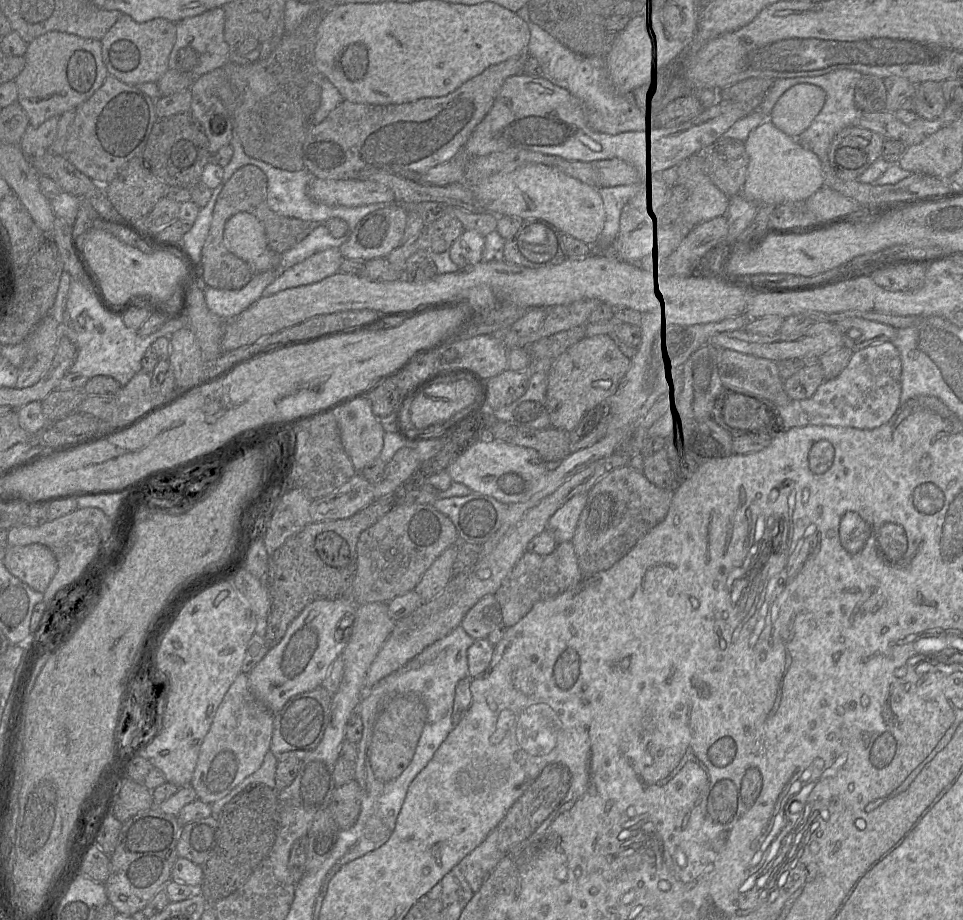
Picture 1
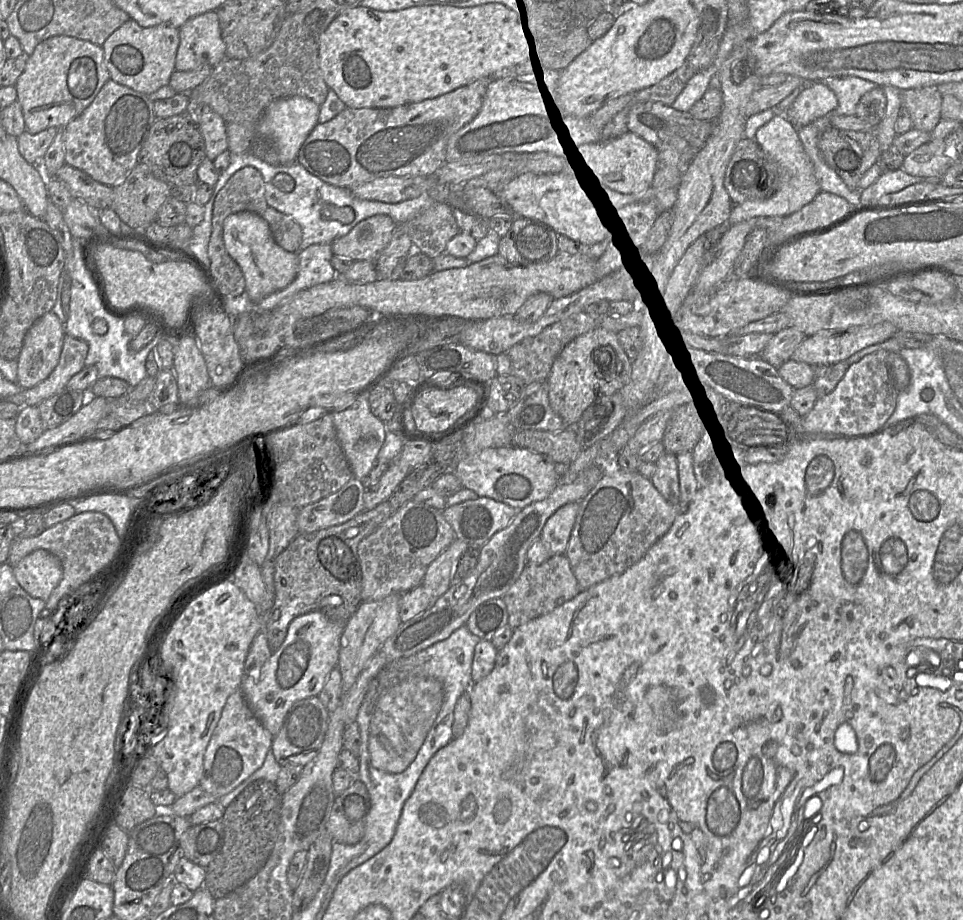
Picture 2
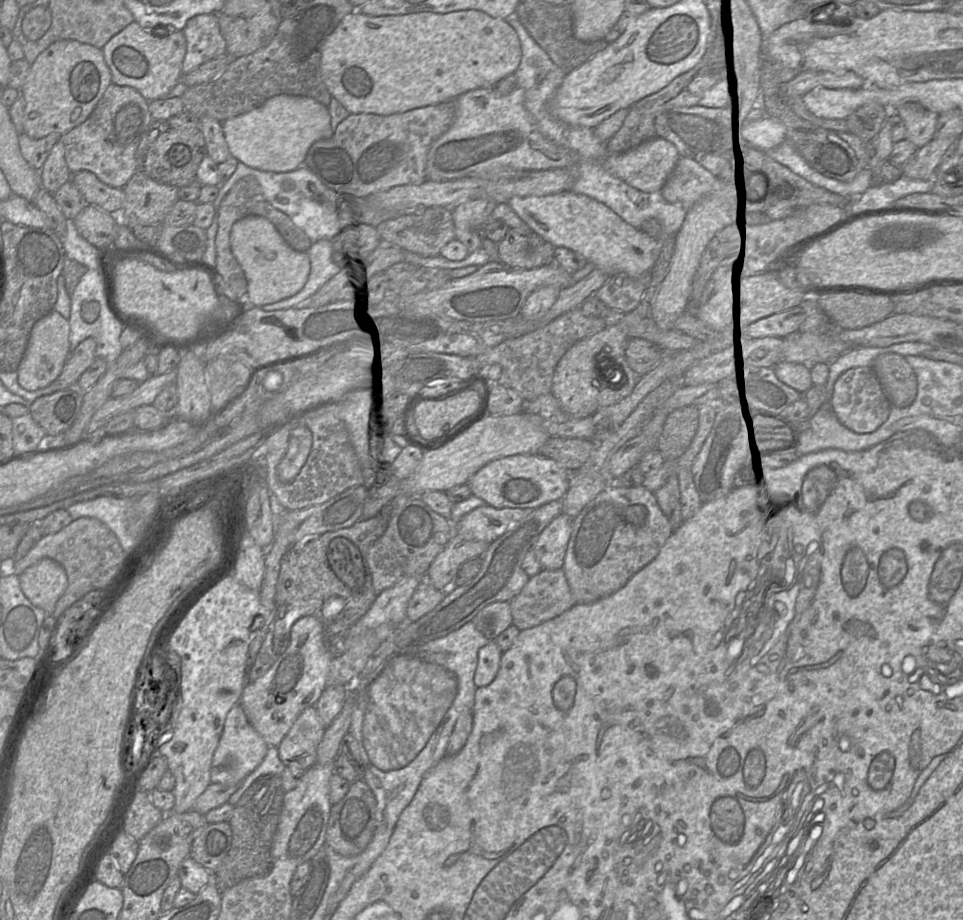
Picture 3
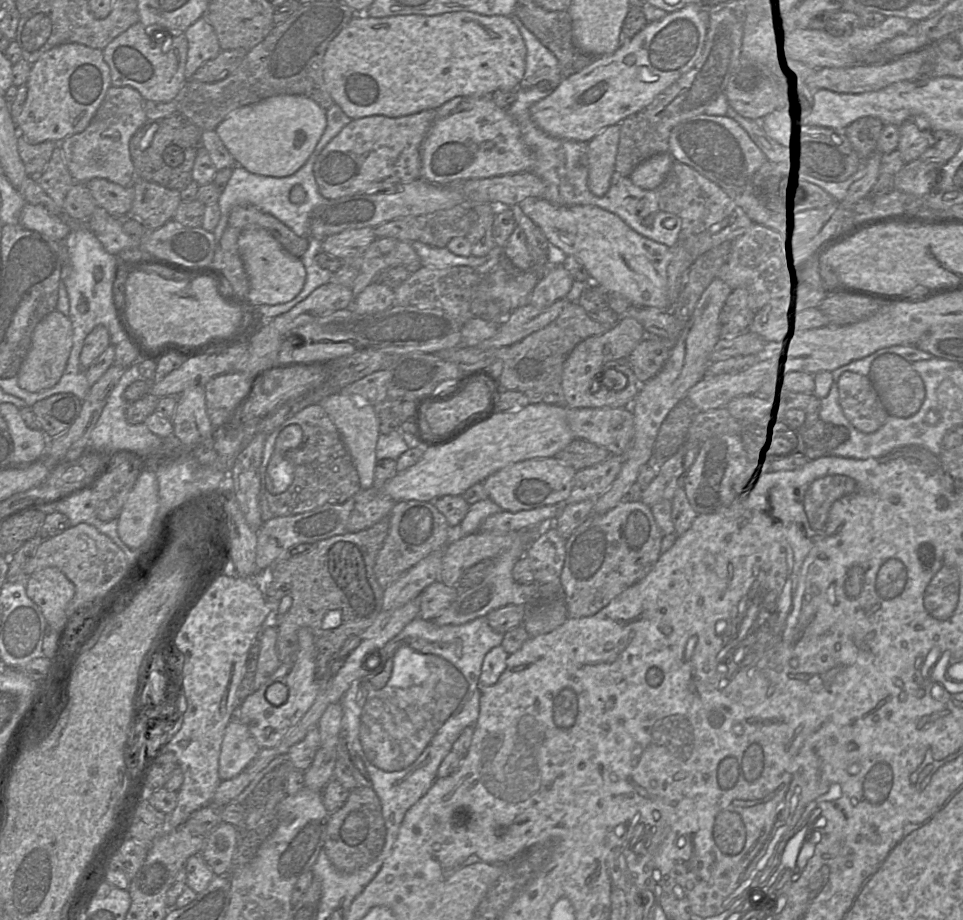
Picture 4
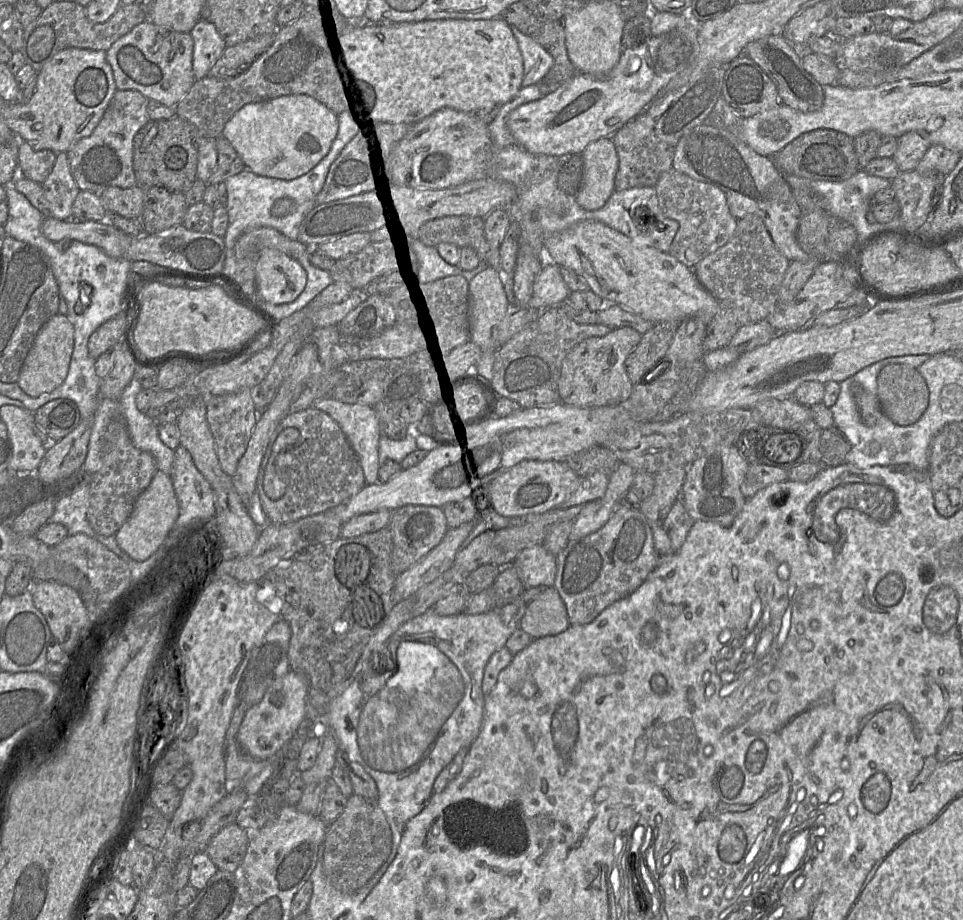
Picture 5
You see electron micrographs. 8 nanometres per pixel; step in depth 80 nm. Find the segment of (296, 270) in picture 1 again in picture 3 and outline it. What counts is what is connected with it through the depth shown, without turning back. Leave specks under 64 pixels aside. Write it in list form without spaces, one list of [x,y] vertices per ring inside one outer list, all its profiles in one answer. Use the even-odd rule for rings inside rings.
[[[322,239],[313,242],[306,253],[310,260],[310,272],[303,288],[289,298],[260,306],[263,311],[285,310],[295,307],[317,292],[338,272],[331,259],[332,246],[330,240]]]

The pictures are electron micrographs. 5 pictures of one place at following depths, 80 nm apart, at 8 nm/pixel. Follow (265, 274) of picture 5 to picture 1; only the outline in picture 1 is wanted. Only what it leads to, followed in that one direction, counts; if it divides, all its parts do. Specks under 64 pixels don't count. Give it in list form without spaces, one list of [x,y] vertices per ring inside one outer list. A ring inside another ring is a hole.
[[[238,212],[226,222],[224,228],[224,244],[237,257],[244,260],[251,268],[253,275],[275,268],[280,261],[280,254],[272,251],[263,223],[248,212]]]

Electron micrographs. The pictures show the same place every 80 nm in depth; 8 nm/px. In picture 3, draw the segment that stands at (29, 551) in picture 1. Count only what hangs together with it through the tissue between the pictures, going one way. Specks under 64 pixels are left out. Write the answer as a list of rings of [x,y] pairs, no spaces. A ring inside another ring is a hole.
[[[42,558],[19,575],[20,587],[29,601],[52,614],[68,586],[65,569],[51,558]]]

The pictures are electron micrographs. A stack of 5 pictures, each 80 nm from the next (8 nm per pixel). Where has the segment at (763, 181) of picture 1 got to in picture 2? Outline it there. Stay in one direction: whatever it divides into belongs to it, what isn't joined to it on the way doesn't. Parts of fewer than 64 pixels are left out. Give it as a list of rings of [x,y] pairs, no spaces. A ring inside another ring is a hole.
[[[786,113],[776,114],[769,122],[761,126],[757,130],[754,140],[773,159],[773,163],[779,169],[779,188],[767,199],[746,201],[733,207],[727,221],[730,224],[747,221],[758,216],[789,216],[802,209],[821,192],[814,174],[813,164],[799,138],[798,127],[788,119]]]

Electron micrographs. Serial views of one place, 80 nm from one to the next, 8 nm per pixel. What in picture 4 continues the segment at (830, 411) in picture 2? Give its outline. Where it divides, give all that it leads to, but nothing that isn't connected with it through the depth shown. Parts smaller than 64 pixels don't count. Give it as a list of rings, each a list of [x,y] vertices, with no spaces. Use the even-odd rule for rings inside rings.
[[[845,372],[838,382],[839,403],[846,418],[864,433],[874,433],[890,416],[869,376]]]

